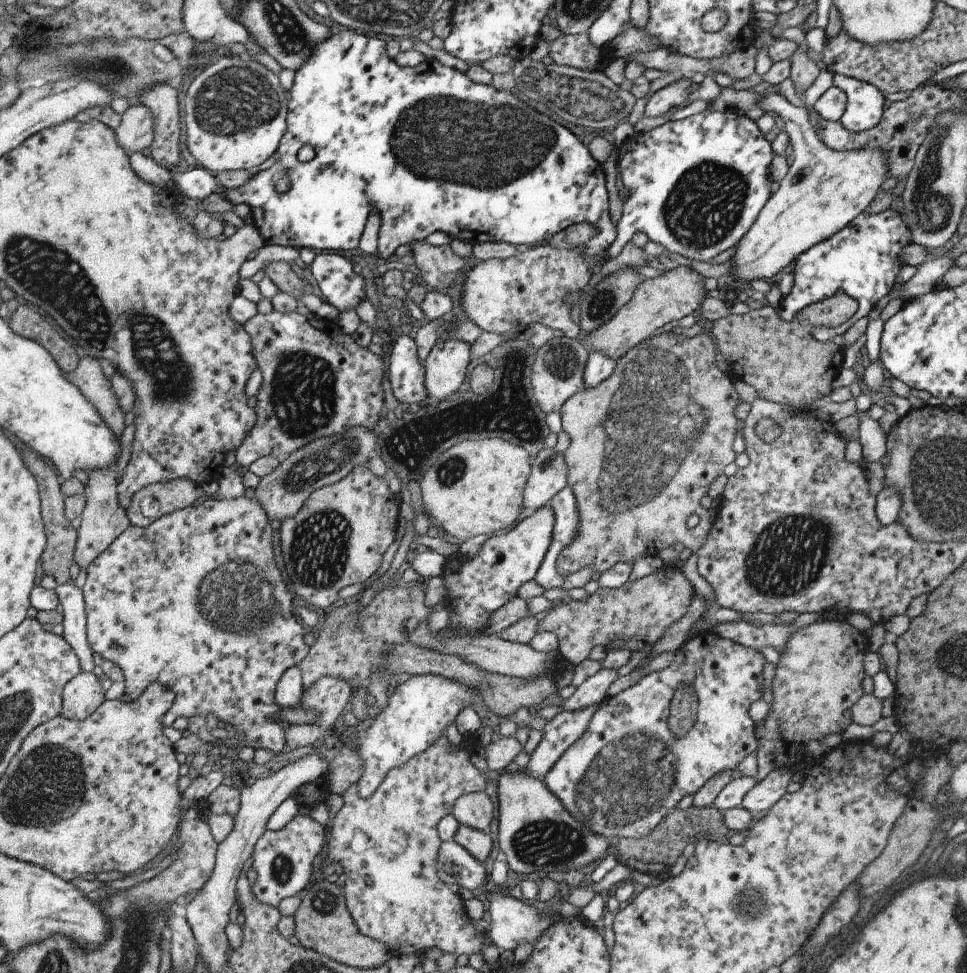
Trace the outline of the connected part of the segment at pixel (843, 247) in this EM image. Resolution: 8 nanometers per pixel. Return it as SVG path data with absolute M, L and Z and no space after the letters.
M888 208L879 213L860 213L838 233L811 246L797 258L793 287L778 308L780 319L792 322L804 307L826 301L836 292L844 292L858 303L855 314L837 327L819 326L814 333L822 342L832 341L836 334L843 335L860 318L870 317L889 294L905 265L900 260L900 252L912 244L912 239L913 232L903 212Z

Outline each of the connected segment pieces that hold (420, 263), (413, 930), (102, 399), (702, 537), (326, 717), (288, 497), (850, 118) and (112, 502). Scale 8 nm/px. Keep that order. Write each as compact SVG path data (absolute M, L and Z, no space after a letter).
M424 240L414 241L410 245L413 246L414 260L422 281L434 290L453 286L458 272L464 269L465 259L468 259L456 256L450 245L432 246Z
M445 735L424 752L421 752L415 757L410 758L410 760L407 760L402 766L389 770L388 774L384 777L384 780L380 783L380 786L377 786L377 789L373 792L370 798L362 798L359 794L358 782L353 783L343 793L342 807L338 810L332 827L329 830L326 850L324 852L324 856L326 858L325 862L332 865L334 862L338 862L338 864L343 867L344 873L346 874L343 893L345 896L346 906L348 907L349 913L355 922L356 928L368 938L383 942L392 954L423 956L424 952L428 950L428 948L439 948L445 953L458 954L458 956L462 953L471 955L475 952L482 951L483 944L486 939L482 926L478 926L465 913L464 898L460 896L460 893L452 893L449 885L444 882L444 879L439 877L439 870L437 869L437 856L439 848L443 842L437 831L438 821L444 815L453 812L454 803L459 796L484 791L486 788L488 776L483 775L469 759L470 756L478 750L479 744L477 743L477 740L470 740L471 736L466 737L469 740L465 743L463 742L463 747L459 752L450 752L450 750L448 750L448 739Z
M86 355L78 366L65 377L80 387L83 395L96 407L104 422L120 437L127 427L124 421L125 412L119 403L112 383L104 375L100 359Z
M659 329L639 345L632 346L622 358L618 359L610 376L598 383L598 386L579 390L564 402L560 408L561 425L570 436L570 445L564 453L564 458L568 467L568 486L574 491L579 502L579 530L569 546L558 554L556 572L560 576L569 576L585 568L601 574L616 563L633 564L637 558L658 555L660 550L673 546L676 542L682 542L684 546L690 548L692 553L697 553L704 546L713 524L710 522L710 512L700 505L700 500L707 493L710 483L720 476L724 468L732 464L736 457L732 444L737 435L735 408L740 399L732 379L718 368L718 359L719 353L711 335L702 334L688 338L685 335L675 334L673 331L664 332L664 329Z
M321 678L310 690L303 690L303 697L298 707L314 708L322 712L322 718L316 723L323 727L334 723L343 711L351 693L351 686L342 679Z
M364 425L347 426L343 433L334 433L317 438L312 442L306 443L302 448L291 452L283 461L277 462L276 468L260 479L255 489L255 497L267 512L270 522L275 518L279 518L282 522L285 518L295 517L302 503L312 494L312 491L346 478L353 471L353 468L367 465L368 459L375 453L376 443L375 432L370 427Z
M835 74L833 85L847 94L844 114L839 120L849 131L862 132L875 127L883 117L887 100L873 84Z
M117 462L107 471L86 471L90 480L85 488L86 502L82 511L82 521L77 528L77 543L74 560L80 568L87 566L104 552L126 530L132 526L124 508L117 497L115 467Z

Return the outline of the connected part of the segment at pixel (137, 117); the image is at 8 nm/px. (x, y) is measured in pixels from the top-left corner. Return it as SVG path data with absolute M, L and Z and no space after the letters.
M132 105L121 116L120 124L115 128L118 144L128 156L133 152L142 152L150 146L155 127L153 114L146 105Z

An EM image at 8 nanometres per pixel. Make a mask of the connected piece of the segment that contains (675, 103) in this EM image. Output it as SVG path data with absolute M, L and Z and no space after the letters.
M681 77L674 83L659 89L646 102L643 117L656 118L665 112L685 106L691 93L690 86L692 86L692 81Z

